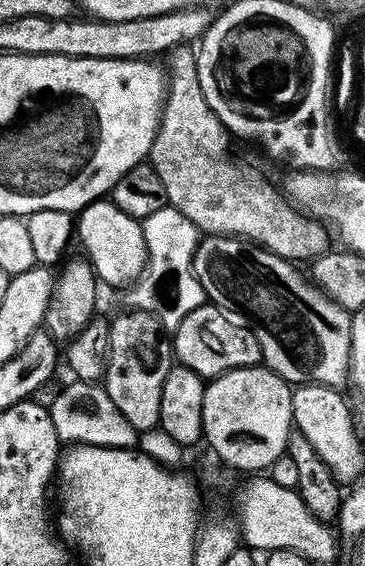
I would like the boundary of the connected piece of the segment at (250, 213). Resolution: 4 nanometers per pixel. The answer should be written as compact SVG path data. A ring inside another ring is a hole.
M193 50L189 51L186 55L180 53L178 59L176 59L176 73L168 73L166 97L172 97L172 95L174 95L174 101L164 101L162 104L162 117L158 120L158 132L154 138L154 143L150 147L148 156L150 166L156 169L156 173L160 173L160 181L164 181L164 193L166 194L167 204L179 210L192 225L198 228L199 232L205 233L206 235L228 235L235 239L245 239L258 244L258 246L264 248L265 251L271 251L291 261L302 261L298 259L313 261L318 259L331 246L329 239L331 236L328 234L327 228L319 223L318 220L310 218L309 215L302 214L279 188L277 191L268 180L261 179L252 168L245 167L242 163L237 163L237 161L230 156L230 142L232 142L232 136L230 132L227 131L226 126L216 117L216 113L212 113L208 101L204 101L204 89L200 89L200 77L196 69L197 60L198 56Z

